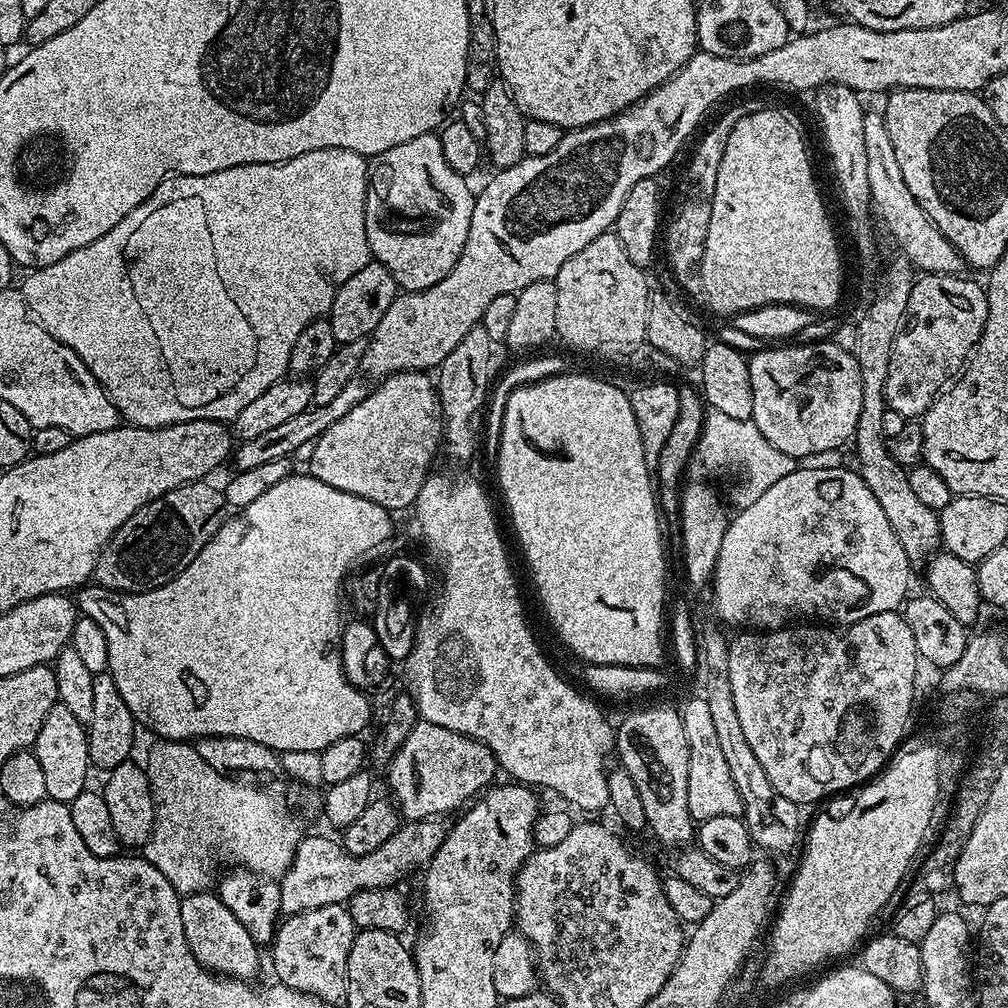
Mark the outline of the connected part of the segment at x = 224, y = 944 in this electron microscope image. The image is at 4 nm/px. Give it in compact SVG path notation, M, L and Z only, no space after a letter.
M215 891L187 893L181 899L182 910L182 934L186 934L186 942L190 946L190 954L198 958L203 968L215 972L221 976L231 976L234 980L253 979L252 975L260 968L261 949L246 934L246 926L226 910L226 906L220 901Z

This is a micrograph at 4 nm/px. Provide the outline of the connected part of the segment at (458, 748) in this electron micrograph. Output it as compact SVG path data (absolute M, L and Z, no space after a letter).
M418 719L401 748L387 763L386 771L391 799L401 817L411 822L444 818L455 808L463 809L497 779L498 765L494 754L482 742L446 730L446 726L434 726L434 722Z

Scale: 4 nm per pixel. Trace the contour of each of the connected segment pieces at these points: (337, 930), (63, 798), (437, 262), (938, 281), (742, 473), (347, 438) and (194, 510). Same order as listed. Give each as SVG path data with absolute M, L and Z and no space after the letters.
M342 904L318 906L302 914L284 916L270 946L275 979L290 990L310 994L329 1006L343 1005L348 998L350 946L354 946L357 931L354 918L350 918Z
M57 702L46 714L46 722L42 722L42 730L38 730L38 738L34 745L38 758L38 766L42 766L42 775L46 777L46 794L49 800L57 800L63 804L71 804L78 794L86 791L84 784L88 780L90 765L88 762L88 729L66 706Z
M436 132L418 134L418 138L410 138L410 142L402 142L399 146L390 146L390 150L382 150L382 154L368 160L368 193L366 194L366 210L364 211L368 251L375 263L386 266L386 270L390 270L397 289L404 292L421 292L442 282L442 278L446 278L446 274L450 274L450 270L454 270L454 262L458 262L458 258L462 254L462 246L466 246L466 234L470 234L470 214L474 214L476 198L474 188L471 188L468 183L469 181L465 177L450 170L446 158L442 155L442 142Z
M937 272L915 277L908 291L908 315L896 336L894 350L890 350L890 374L886 374L884 391L889 412L897 412L906 418L923 417L971 357L986 326L988 298L981 281L979 284L966 277Z
M722 410L705 411L704 429L696 444L695 455L702 463L708 464L710 471L725 472L728 476L740 479L732 492L731 507L736 510L750 506L750 502L762 498L762 494L766 494L774 482L786 478L786 474L798 467L793 457L782 454L778 446L770 446L770 442L766 442L766 434L758 430L753 420L730 418L727 414L722 414Z
M396 372L318 437L306 468L334 490L370 498L389 510L408 510L430 475L428 467L436 451L441 451L443 435L444 415L433 377L424 372Z
M212 482L183 484L130 514L106 542L96 563L95 583L111 592L145 592L166 586L166 582L182 574L230 515L223 491L208 483Z

